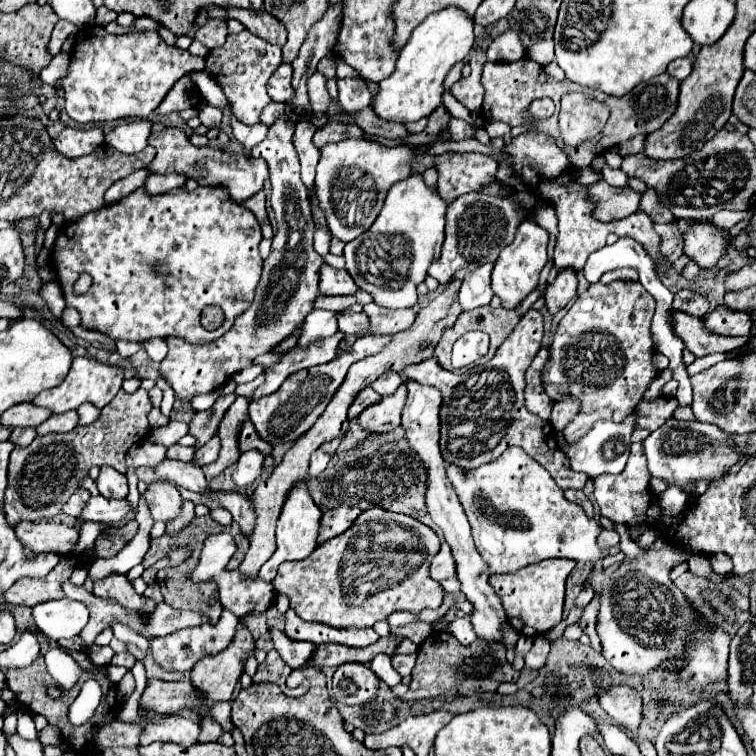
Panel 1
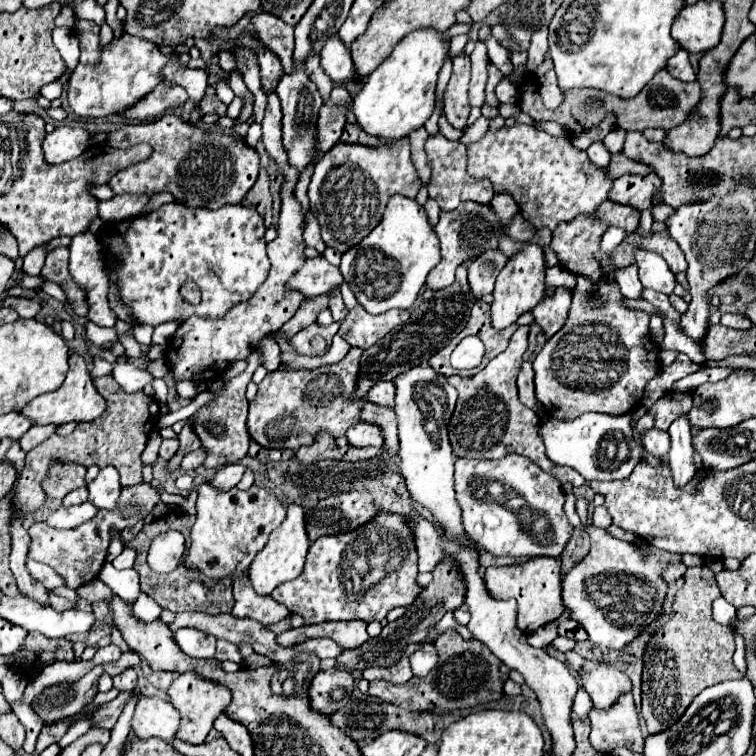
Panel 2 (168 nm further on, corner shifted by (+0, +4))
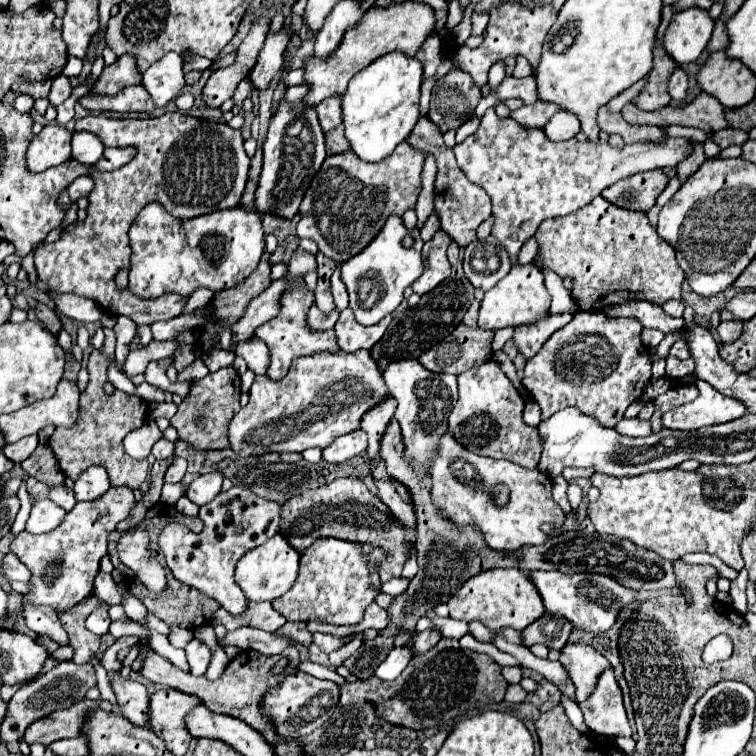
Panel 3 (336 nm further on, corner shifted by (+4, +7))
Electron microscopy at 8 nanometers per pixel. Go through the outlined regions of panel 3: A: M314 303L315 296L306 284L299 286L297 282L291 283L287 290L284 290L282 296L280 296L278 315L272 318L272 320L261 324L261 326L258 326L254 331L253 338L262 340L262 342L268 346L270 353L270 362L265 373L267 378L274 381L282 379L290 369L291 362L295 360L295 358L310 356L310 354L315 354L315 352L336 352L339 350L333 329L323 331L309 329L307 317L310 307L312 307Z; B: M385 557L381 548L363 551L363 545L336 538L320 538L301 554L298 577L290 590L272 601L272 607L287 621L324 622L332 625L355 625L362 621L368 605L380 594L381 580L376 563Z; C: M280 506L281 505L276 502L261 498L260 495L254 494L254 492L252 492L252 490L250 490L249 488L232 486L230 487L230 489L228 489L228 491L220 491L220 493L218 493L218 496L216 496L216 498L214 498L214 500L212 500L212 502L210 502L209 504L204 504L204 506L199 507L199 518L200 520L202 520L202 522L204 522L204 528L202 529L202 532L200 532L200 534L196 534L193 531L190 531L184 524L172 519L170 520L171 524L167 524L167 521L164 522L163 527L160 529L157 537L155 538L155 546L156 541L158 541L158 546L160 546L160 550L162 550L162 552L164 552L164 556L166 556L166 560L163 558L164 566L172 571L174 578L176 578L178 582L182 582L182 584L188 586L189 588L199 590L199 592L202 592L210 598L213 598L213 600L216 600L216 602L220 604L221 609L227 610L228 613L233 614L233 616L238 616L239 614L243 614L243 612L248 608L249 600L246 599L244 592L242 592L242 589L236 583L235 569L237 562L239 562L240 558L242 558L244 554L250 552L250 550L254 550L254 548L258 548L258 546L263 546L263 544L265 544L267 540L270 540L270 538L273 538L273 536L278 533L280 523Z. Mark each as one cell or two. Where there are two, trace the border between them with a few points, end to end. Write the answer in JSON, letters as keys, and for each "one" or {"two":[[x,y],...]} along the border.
{"A":"one","B":"one","C":"one"}

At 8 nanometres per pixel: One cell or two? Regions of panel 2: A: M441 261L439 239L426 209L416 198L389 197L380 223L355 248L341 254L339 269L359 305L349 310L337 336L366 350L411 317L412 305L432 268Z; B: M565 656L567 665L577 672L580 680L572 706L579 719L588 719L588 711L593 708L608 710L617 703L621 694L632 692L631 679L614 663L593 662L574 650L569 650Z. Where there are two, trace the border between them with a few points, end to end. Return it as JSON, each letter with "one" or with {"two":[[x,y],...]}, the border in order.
{"A":{"two":[[359,304],[373,314],[384,312],[394,307],[410,310]]},"B":{"two":[[580,684],[591,698],[594,707]]}}

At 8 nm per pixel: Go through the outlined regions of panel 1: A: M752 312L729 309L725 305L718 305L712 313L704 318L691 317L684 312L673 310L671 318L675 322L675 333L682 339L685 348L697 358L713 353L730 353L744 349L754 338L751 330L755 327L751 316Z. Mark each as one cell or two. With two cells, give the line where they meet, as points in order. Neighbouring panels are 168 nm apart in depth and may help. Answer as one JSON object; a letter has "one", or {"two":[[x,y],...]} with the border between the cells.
{"A":{"two":[[703,318],[703,323],[713,332],[734,336],[750,334]]}}

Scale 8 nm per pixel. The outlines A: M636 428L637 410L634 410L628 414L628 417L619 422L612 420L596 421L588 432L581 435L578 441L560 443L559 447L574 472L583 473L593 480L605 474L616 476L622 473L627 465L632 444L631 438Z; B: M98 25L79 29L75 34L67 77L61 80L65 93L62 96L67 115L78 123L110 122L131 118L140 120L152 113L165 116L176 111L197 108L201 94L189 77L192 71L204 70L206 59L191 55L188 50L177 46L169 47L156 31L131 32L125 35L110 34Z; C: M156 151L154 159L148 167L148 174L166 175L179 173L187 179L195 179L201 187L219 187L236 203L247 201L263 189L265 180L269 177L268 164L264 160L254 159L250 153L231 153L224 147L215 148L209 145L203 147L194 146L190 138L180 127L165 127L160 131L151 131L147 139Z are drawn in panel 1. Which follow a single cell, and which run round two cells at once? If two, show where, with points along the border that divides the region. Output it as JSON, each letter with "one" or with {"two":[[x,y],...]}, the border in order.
{"A":"one","B":{"two":[[188,75],[184,74],[167,91],[153,112]]},"C":"one"}

